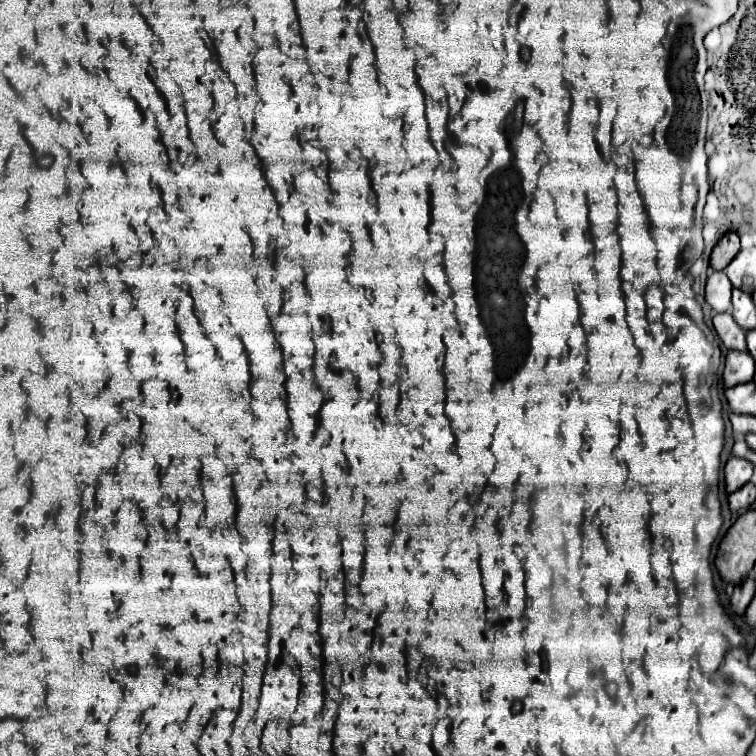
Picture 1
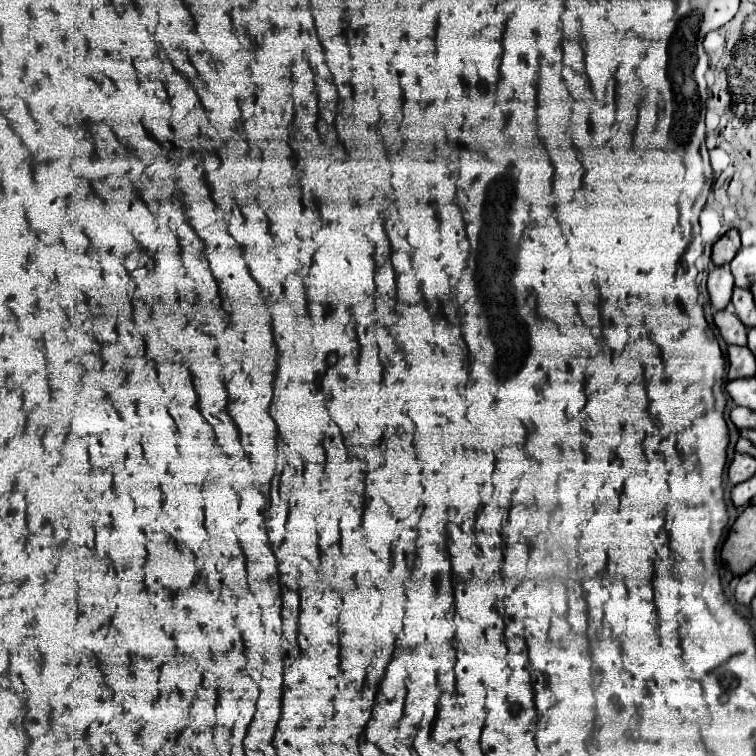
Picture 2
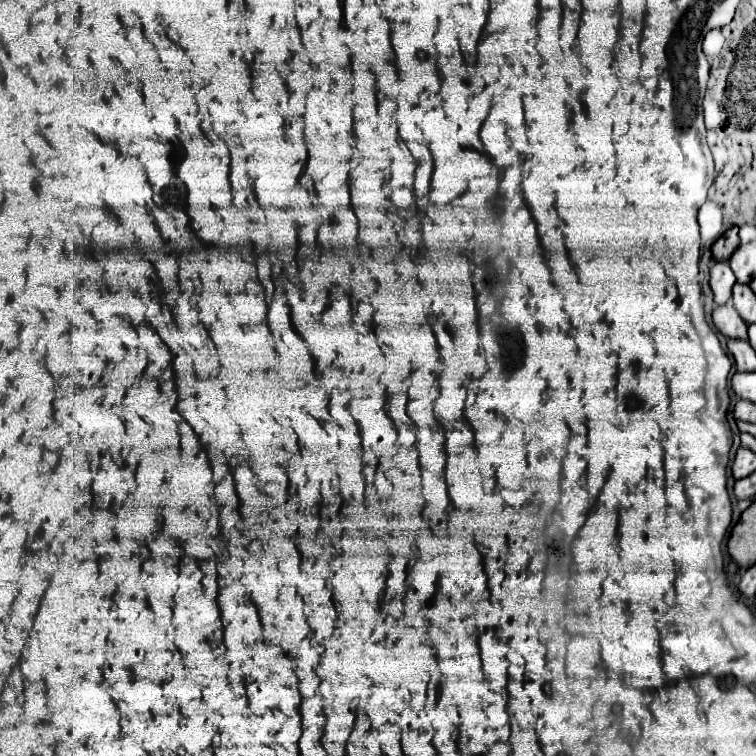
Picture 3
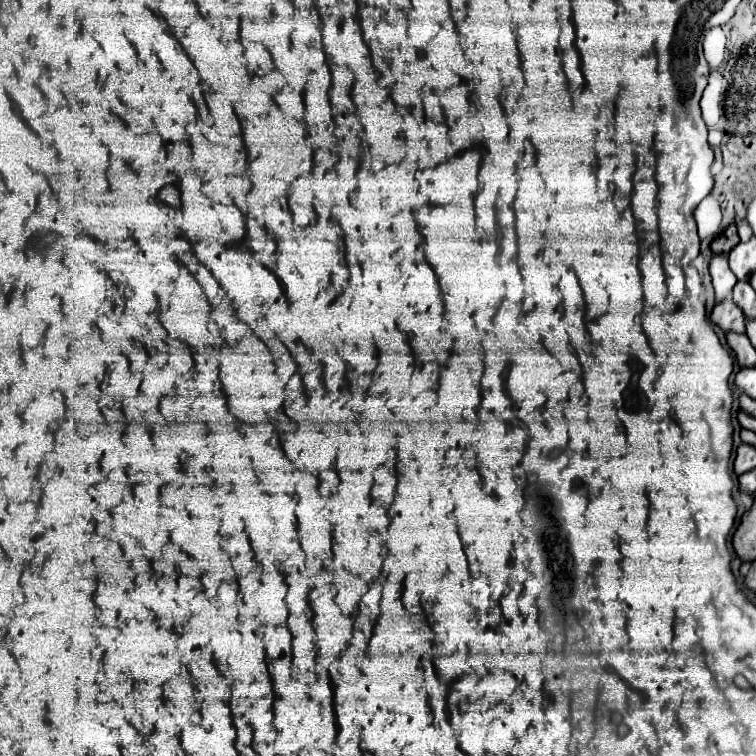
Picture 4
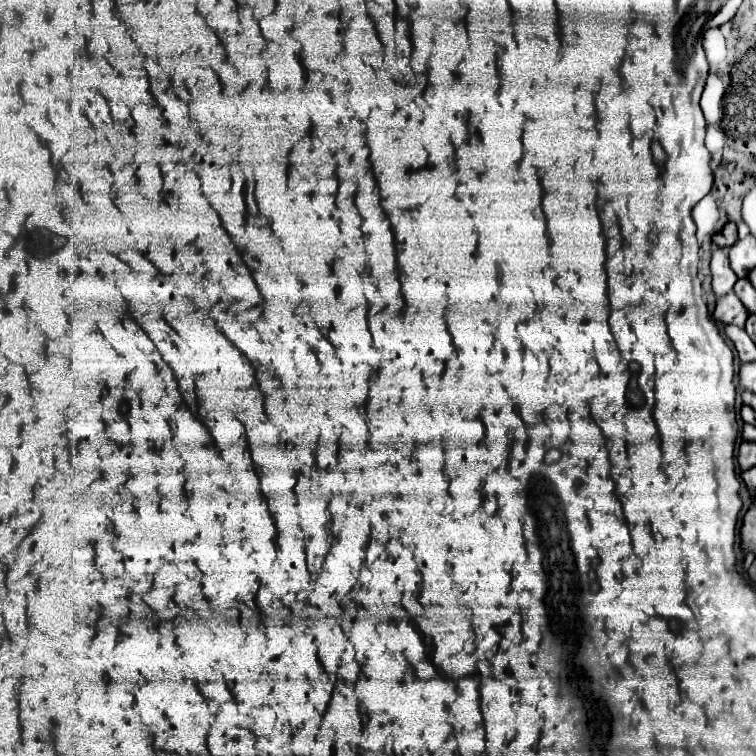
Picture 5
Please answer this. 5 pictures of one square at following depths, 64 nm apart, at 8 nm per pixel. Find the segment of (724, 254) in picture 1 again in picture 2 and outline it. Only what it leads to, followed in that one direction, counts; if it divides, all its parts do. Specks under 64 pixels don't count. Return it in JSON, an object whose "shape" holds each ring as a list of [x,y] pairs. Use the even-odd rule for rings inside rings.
{"shape":[[[730,230],[726,232],[716,244],[714,244],[714,250],[712,250],[712,262],[716,266],[722,266],[722,264],[728,264],[732,260],[732,256],[736,256],[740,248],[740,236],[738,236],[738,230]]]}

